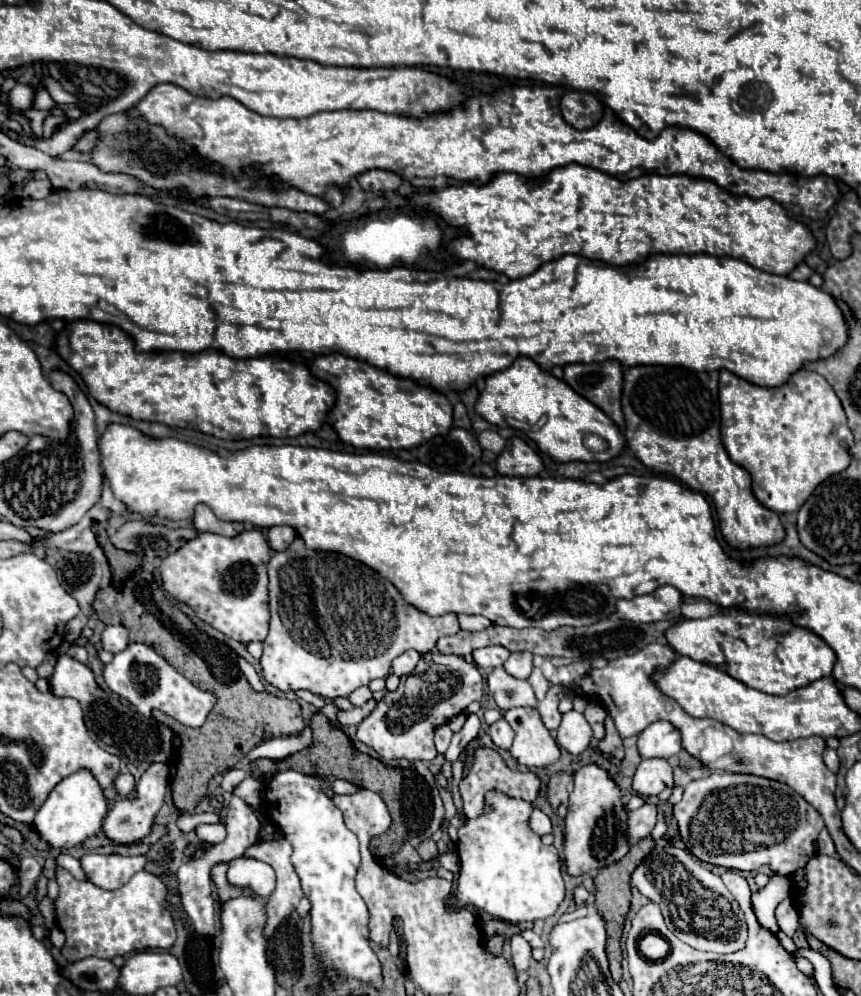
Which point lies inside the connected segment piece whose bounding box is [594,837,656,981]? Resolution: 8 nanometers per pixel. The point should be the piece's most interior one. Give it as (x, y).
(613, 895)

